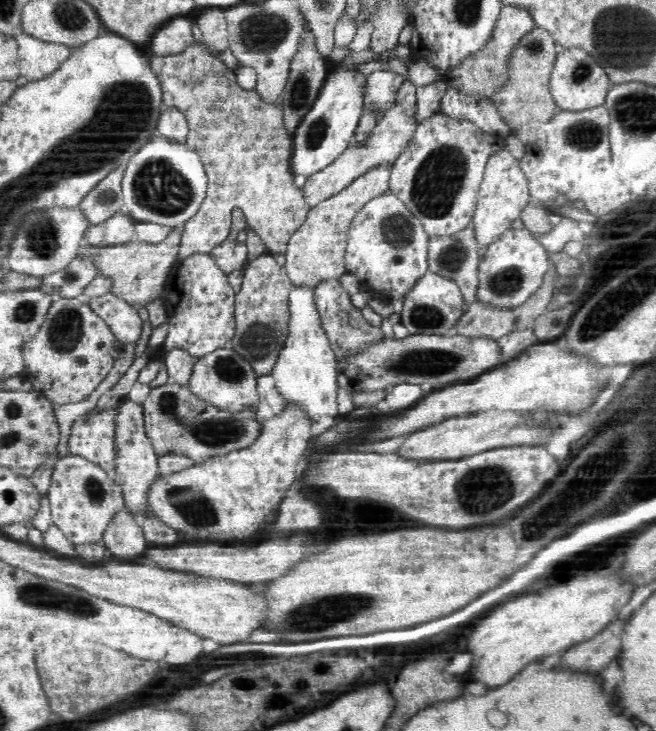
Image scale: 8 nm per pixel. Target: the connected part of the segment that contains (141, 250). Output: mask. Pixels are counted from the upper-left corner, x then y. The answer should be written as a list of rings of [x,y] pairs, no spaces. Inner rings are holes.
[[[182,227],[171,229],[168,237],[159,244],[150,244],[142,241],[130,240],[124,245],[110,245],[106,247],[81,248],[78,256],[84,259],[92,259],[98,275],[112,280],[110,293],[126,299],[138,309],[149,302],[160,298],[161,292],[166,287],[168,278],[175,271],[179,258],[179,246],[181,245]]]

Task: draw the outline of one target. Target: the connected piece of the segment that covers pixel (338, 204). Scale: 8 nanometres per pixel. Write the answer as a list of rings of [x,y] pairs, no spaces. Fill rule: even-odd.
[[[390,168],[373,169],[336,197],[329,197],[329,201],[313,207],[308,220],[293,234],[288,253],[285,255],[284,268],[295,287],[314,287],[320,285],[322,281],[338,281],[342,274],[347,273],[345,254],[350,225],[354,217],[360,214],[367,204],[374,201],[376,197],[390,192],[390,176]]]

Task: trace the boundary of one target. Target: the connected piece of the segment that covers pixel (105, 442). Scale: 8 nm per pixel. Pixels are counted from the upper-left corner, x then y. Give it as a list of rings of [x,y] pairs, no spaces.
[[[117,407],[96,412],[94,408],[90,413],[76,419],[68,438],[68,455],[78,454],[95,465],[101,466],[105,471],[113,473],[115,468],[115,415]]]

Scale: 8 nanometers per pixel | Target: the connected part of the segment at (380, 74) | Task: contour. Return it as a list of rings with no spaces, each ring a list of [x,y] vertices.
[[[377,70],[366,74],[364,111],[378,111],[384,114],[396,102],[398,89],[405,77],[388,70]]]

